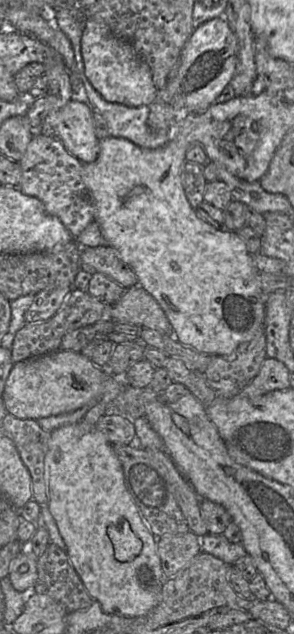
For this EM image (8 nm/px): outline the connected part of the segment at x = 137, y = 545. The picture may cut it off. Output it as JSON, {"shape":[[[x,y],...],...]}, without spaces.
{"shape":[[[121,519],[108,527],[108,536],[114,548],[118,561],[133,560],[142,550],[141,539],[132,531],[127,520]]]}

